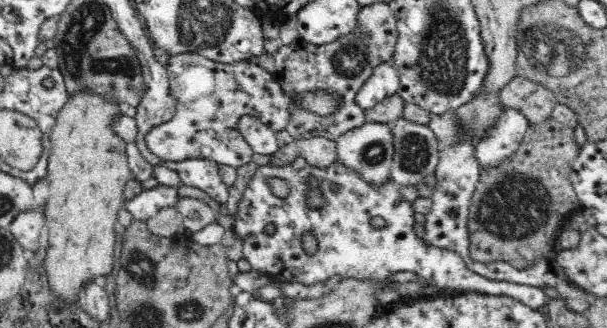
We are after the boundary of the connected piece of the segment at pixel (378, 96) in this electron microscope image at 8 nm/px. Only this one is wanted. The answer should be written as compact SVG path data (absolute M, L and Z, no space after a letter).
M392 61L375 67L371 77L363 83L357 92L356 102L359 107L362 107L364 111L370 110L387 96L397 94L400 86L398 70Z

